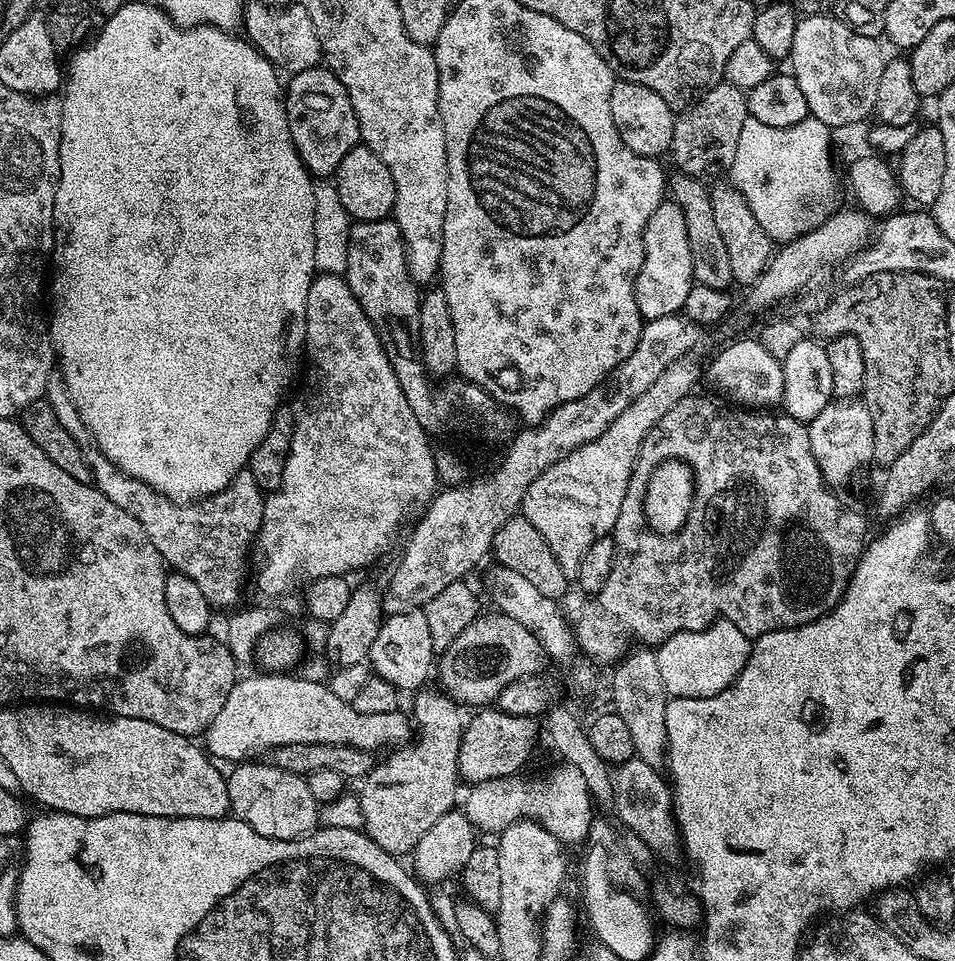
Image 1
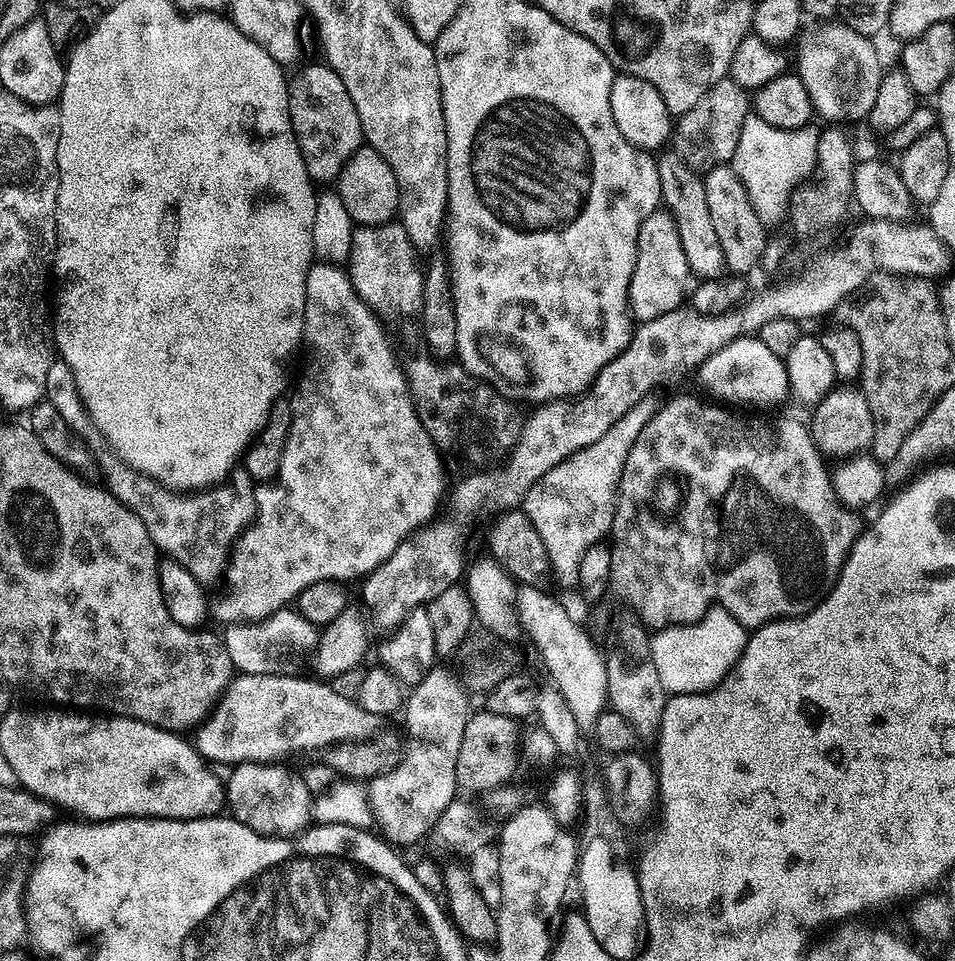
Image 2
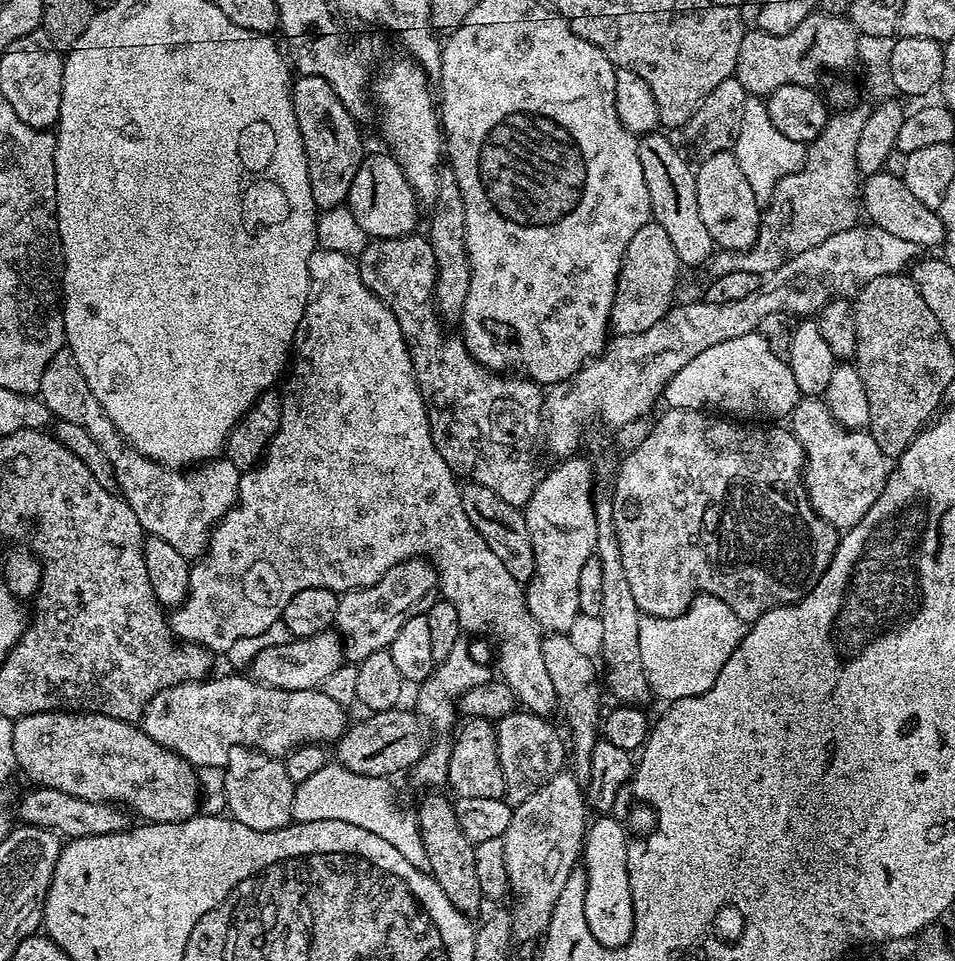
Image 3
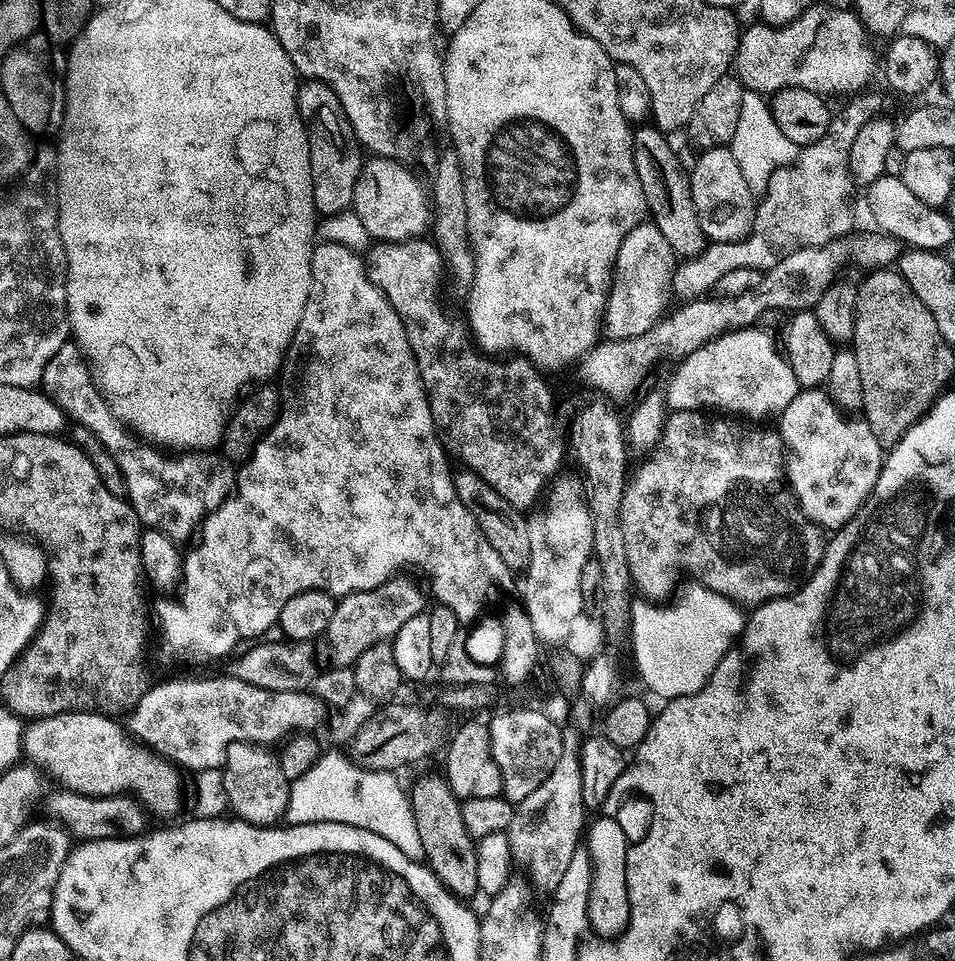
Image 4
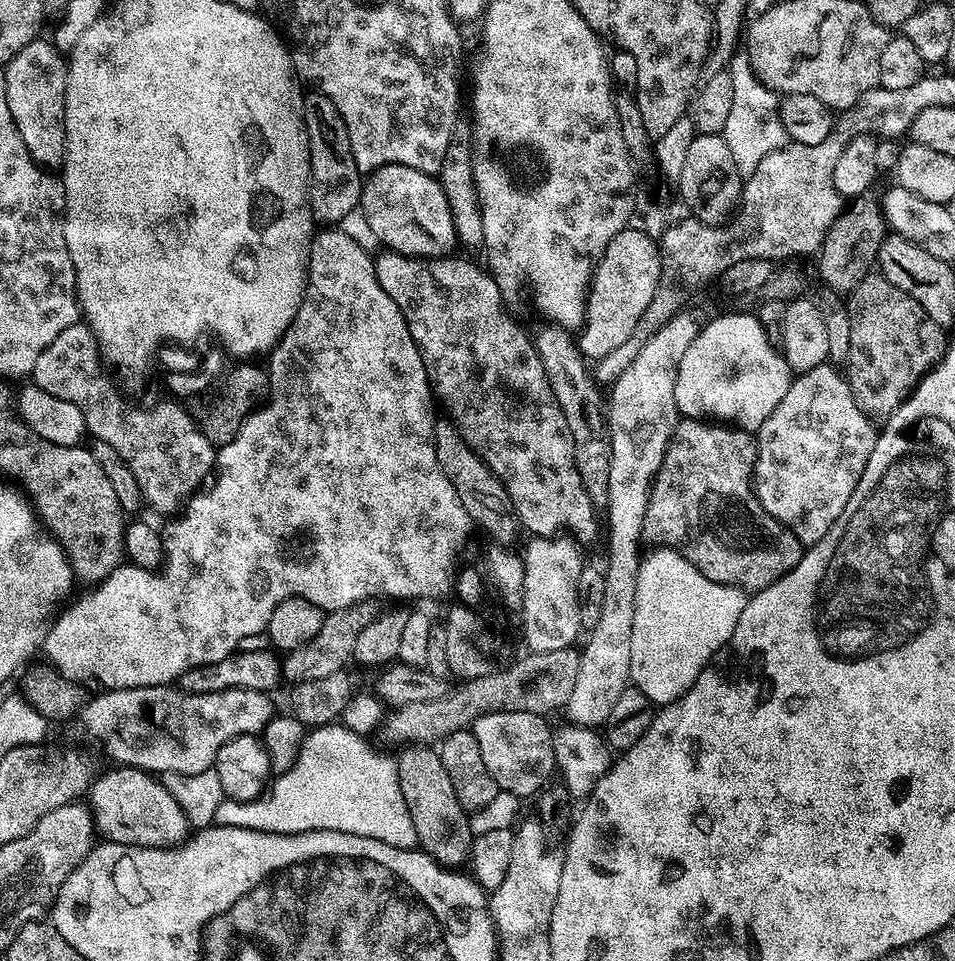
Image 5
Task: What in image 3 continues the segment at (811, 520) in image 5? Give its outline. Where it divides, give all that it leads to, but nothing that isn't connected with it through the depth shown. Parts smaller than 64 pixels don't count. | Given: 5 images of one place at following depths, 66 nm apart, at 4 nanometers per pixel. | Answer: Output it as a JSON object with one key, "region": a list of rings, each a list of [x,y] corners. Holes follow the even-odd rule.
{"region":[[[820,398],[801,399],[790,417],[790,431],[804,451],[802,488],[808,491],[807,503],[836,529],[853,528],[874,506],[888,481],[889,457],[878,450],[871,432],[849,431],[838,424]]]}

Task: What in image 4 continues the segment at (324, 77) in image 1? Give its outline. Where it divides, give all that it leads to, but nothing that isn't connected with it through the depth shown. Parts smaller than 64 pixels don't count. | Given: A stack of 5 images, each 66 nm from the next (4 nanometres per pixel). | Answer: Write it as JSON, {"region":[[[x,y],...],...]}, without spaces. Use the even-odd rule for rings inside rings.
{"region":[[[310,80],[297,87],[296,97],[310,142],[310,170],[316,211],[321,217],[347,212],[351,209],[354,186],[362,167],[362,149],[356,143],[350,122],[338,102],[338,94],[334,94],[334,90],[325,84]]]}

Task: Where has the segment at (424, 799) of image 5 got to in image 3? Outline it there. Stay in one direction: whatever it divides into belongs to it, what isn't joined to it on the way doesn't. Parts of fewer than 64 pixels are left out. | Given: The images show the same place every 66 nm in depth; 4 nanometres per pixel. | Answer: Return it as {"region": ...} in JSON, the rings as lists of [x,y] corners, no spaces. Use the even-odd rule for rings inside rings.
{"region":[[[432,790],[428,796],[416,808],[414,823],[422,834],[422,846],[426,846],[426,858],[430,858],[428,872],[442,886],[442,894],[454,902],[454,906],[463,912],[465,916],[475,917],[480,904],[485,903],[482,890],[478,886],[478,862],[474,862],[475,844],[471,844],[462,834],[462,828],[458,826],[455,803],[446,797],[440,796],[439,791]]]}

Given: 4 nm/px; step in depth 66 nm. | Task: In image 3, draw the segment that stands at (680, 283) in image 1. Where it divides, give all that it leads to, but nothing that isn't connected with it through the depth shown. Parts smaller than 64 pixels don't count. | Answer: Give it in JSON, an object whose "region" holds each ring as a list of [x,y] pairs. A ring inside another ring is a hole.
{"region":[[[655,222],[642,226],[642,230],[630,238],[630,246],[626,246],[626,254],[622,258],[612,303],[611,331],[616,336],[629,336],[650,330],[650,326],[654,326],[654,322],[661,320],[673,307],[672,295],[676,292],[676,279],[680,271],[681,262],[662,226]]]}

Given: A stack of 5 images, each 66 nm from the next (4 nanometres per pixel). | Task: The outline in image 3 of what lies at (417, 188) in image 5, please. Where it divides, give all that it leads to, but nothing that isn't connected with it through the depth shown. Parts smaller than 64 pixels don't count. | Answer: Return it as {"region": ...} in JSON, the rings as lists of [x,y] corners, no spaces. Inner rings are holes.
{"region":[[[376,152],[373,156],[372,153],[365,155],[364,161],[358,166],[358,174],[354,174],[354,182],[350,182],[346,206],[369,238],[381,240],[413,235],[417,231],[418,201],[396,159],[390,154],[381,152]]]}

